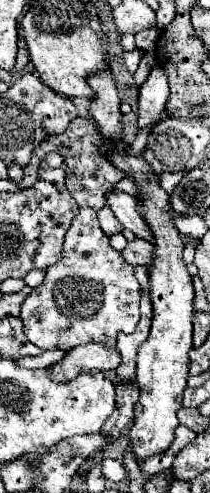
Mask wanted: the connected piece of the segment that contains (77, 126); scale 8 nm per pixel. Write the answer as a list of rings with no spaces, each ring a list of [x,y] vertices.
[[[75,118],[67,130],[63,134],[53,134],[53,138],[45,138],[45,142],[41,142],[41,146],[37,146],[37,150],[33,150],[33,158],[29,160],[29,164],[23,168],[23,178],[17,182],[17,186],[23,188],[31,188],[37,180],[37,170],[39,170],[39,162],[45,154],[49,152],[59,152],[65,158],[67,164],[67,190],[71,192],[71,196],[77,200],[79,208],[91,208],[91,210],[101,210],[103,208],[103,194],[109,190],[109,186],[117,184],[117,180],[125,178],[105,156],[105,148],[103,140],[95,128],[95,122],[89,118]]]

